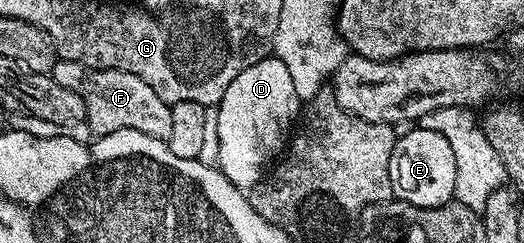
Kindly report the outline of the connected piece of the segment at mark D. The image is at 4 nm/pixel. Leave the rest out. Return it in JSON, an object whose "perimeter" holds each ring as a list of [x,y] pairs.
{"perimeter":[[[275,55],[262,58],[254,67],[246,67],[246,71],[226,87],[226,95],[222,95],[214,109],[219,147],[216,158],[220,172],[234,187],[251,191],[266,176],[266,170],[277,160],[276,152],[285,148],[286,138],[301,109],[290,71],[286,71],[286,63]]]}

